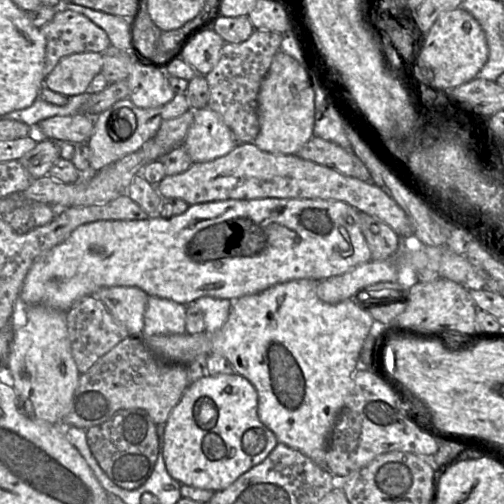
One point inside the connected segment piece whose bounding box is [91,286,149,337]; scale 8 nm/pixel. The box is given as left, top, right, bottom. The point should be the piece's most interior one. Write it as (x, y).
(127, 305)

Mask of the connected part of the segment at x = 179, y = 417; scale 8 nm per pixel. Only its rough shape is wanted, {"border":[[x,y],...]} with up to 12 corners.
{"border":[[237,373],[190,383],[164,462],[217,492],[278,443]]}

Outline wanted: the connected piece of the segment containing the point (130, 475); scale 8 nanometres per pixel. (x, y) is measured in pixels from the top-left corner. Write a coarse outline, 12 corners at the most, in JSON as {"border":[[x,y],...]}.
{"border":[[119,410],[86,437],[99,466],[136,490],[158,459],[157,424]]}

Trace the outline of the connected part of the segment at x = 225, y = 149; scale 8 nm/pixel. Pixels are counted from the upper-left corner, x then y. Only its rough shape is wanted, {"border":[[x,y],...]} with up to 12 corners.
{"border":[[205,107],[180,145],[193,163],[238,144],[220,115]]}

